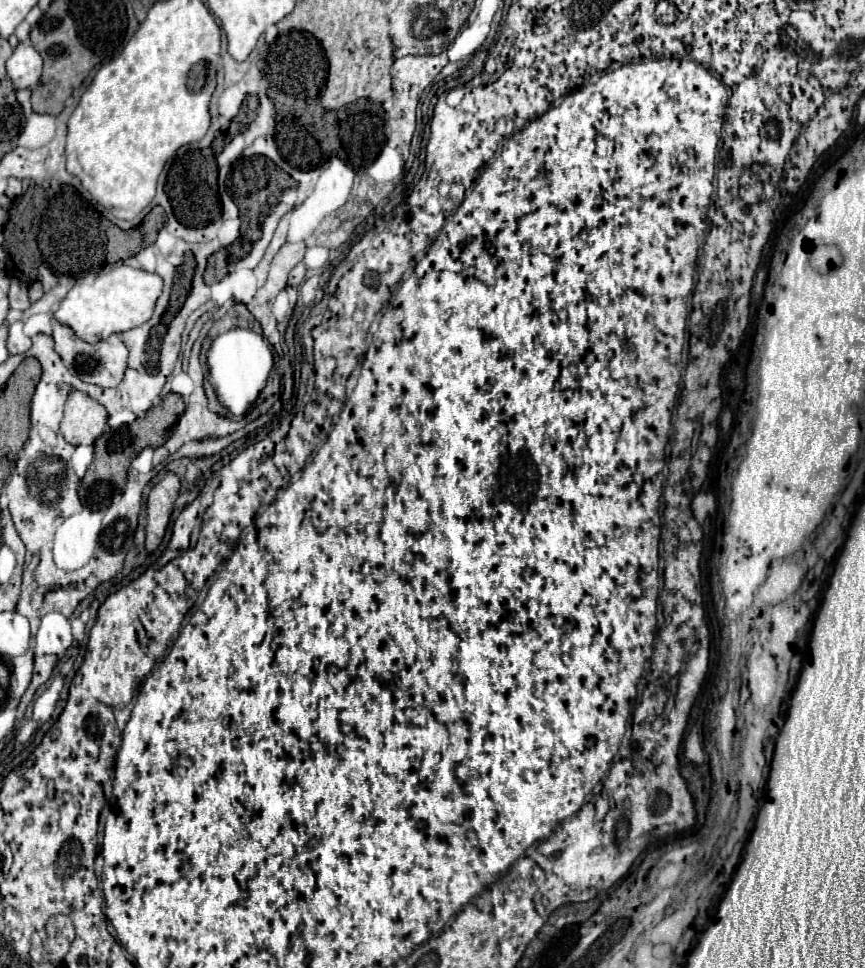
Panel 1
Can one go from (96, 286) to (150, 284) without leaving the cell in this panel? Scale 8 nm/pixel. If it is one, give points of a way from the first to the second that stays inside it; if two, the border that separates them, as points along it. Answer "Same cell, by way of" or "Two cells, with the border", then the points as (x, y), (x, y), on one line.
Same cell, by way of (123, 293)

